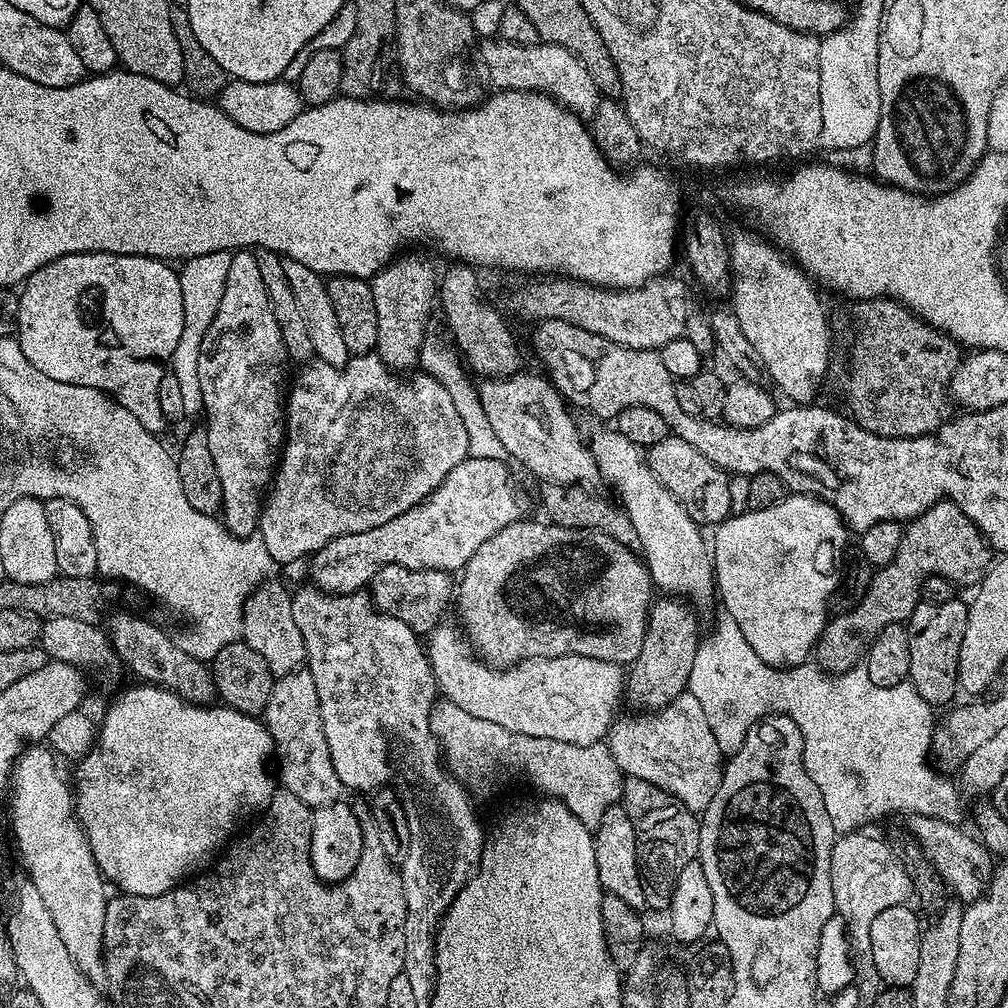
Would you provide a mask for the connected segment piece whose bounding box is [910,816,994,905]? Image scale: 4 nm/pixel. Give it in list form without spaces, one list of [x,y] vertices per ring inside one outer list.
[[[914,816],[911,817],[911,839],[920,843],[920,849],[930,858],[934,870],[944,881],[945,885],[958,896],[959,901],[965,905],[973,904],[978,898],[984,896],[988,884],[992,881],[994,871],[994,857],[975,835],[967,836],[956,829],[957,825],[940,816]]]

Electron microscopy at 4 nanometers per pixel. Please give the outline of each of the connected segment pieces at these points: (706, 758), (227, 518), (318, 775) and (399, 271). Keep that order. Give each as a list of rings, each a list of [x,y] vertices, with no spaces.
[[[686,690],[656,712],[632,715],[636,716],[621,715],[613,720],[606,737],[610,754],[621,772],[625,777],[642,778],[669,792],[694,813],[705,812],[714,802],[714,794],[718,794],[726,757],[714,739],[710,722],[706,722],[701,703]]]
[[[237,250],[230,258],[230,270],[226,270],[226,290],[222,290],[222,302],[218,306],[218,314],[214,322],[206,330],[202,338],[202,346],[195,353],[194,362],[198,366],[198,386],[202,390],[202,416],[208,419],[206,431],[208,434],[208,445],[210,454],[214,454],[214,466],[218,466],[218,482],[222,482],[222,524],[234,536],[251,536],[260,526],[260,509],[265,499],[265,489],[271,485],[276,469],[280,463],[284,437],[286,435],[286,380],[284,384],[284,364],[289,363],[288,351],[282,342],[282,330],[278,330],[278,318],[274,318],[274,310],[270,306],[270,294],[262,282],[262,273],[258,270],[258,258],[252,250]]]
[[[307,667],[279,677],[270,690],[270,702],[266,702],[262,723],[272,735],[275,763],[280,763],[278,780],[283,791],[294,794],[310,810],[330,806],[341,799],[342,785],[330,762],[330,746],[326,746],[326,734],[322,730],[322,714],[318,706],[318,690],[314,690],[314,678]]]
[[[408,254],[397,255],[396,259],[388,264],[384,269],[374,277],[371,277],[370,283],[372,285],[372,293],[374,294],[374,314],[378,314],[378,342],[375,346],[375,351],[380,357],[380,361],[385,364],[388,368],[395,370],[397,373],[404,374],[407,368],[416,368],[420,362],[420,351],[422,350],[423,342],[425,337],[429,335],[430,330],[428,330],[428,315],[432,312],[432,302],[434,306],[434,301],[438,296],[438,272],[436,274],[435,270],[432,269],[432,264],[428,260],[423,260],[420,256],[404,256]]]

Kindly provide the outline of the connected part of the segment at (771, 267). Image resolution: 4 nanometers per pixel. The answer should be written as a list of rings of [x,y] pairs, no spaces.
[[[740,236],[731,241],[732,249],[732,290],[730,310],[738,318],[738,326],[746,334],[746,339],[758,350],[764,363],[769,381],[773,380],[796,406],[813,403],[816,391],[828,372],[828,359],[832,356],[832,332],[828,329],[828,316],[817,285],[802,271],[795,260],[789,258],[775,243],[755,240],[752,236]]]

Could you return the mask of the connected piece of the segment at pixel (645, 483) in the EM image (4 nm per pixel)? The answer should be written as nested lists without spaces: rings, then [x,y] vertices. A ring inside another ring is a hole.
[[[608,426],[594,433],[592,440],[590,436],[590,447],[597,473],[616,487],[623,511],[627,512],[630,522],[634,522],[636,544],[644,563],[648,565],[653,585],[664,591],[661,593],[683,598],[693,605],[708,604],[714,600],[716,572],[712,568],[709,541],[700,533],[703,532],[701,525],[692,520],[678,498],[651,472],[642,449]]]

